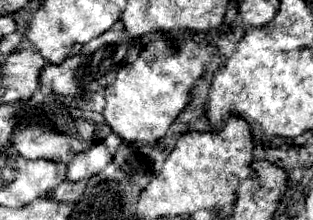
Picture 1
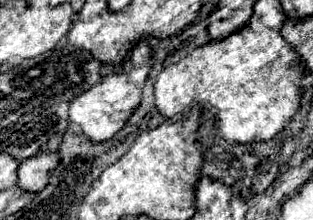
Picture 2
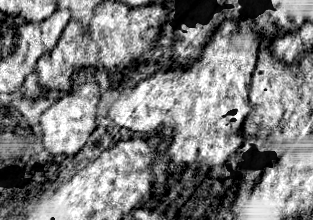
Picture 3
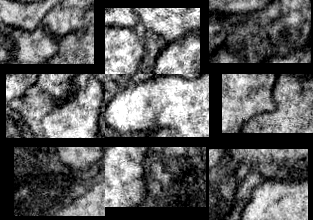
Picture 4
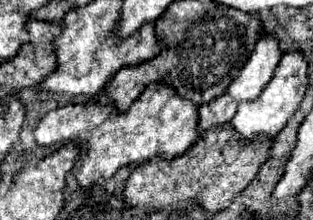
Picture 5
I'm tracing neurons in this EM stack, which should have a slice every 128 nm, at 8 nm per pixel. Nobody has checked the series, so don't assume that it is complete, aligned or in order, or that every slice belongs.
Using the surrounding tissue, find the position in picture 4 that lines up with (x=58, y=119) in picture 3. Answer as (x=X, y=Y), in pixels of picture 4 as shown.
(x=75, y=120)

